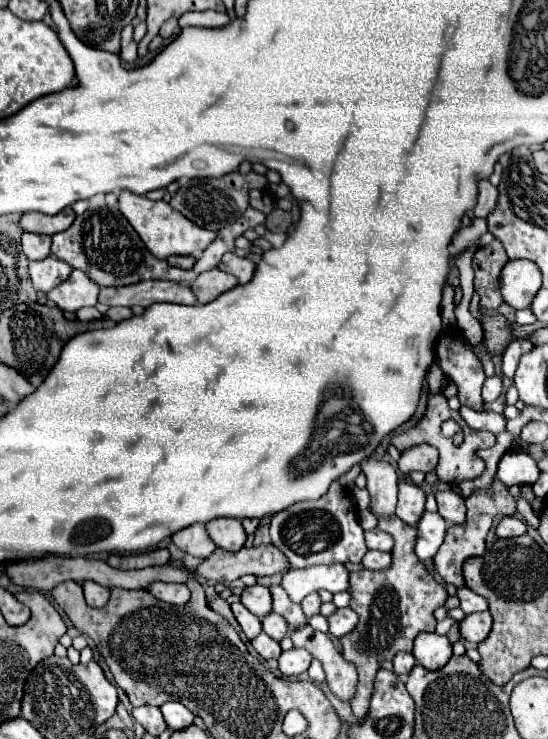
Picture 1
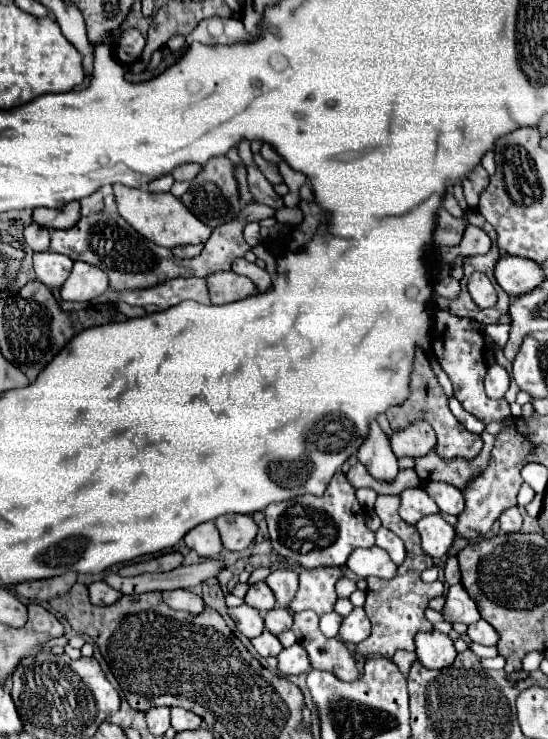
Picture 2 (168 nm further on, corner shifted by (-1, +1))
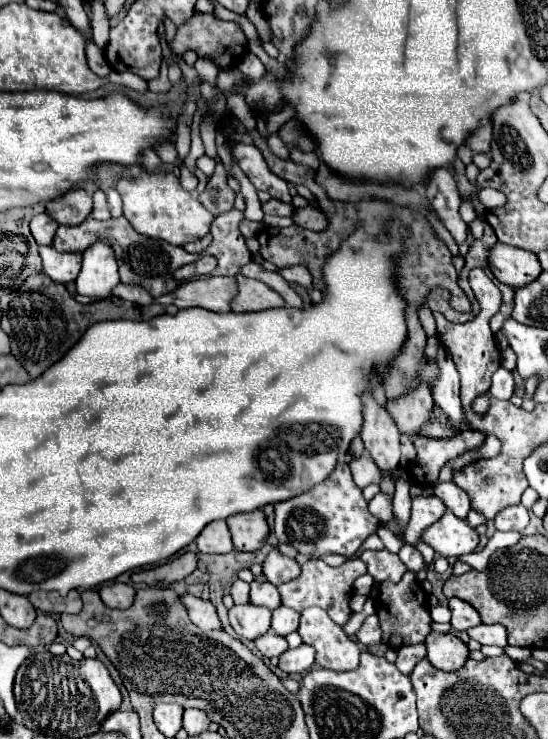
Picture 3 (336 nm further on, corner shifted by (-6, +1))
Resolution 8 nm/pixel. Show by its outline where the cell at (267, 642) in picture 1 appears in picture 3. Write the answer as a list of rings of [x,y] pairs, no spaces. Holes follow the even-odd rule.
[[[267,632],[255,640],[255,646],[263,656],[273,658],[273,656],[281,656],[287,650],[287,640],[283,636],[277,636],[275,632]]]

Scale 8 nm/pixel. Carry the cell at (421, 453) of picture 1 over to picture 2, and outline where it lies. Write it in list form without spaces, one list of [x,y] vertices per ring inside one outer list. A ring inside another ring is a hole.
[[[412,422],[406,430],[394,430],[390,436],[394,454],[400,456],[426,456],[436,446],[436,434],[428,422]]]

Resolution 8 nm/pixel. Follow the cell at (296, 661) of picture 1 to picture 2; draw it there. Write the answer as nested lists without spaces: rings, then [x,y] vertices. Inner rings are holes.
[[[294,644],[278,654],[278,670],[282,674],[302,674],[308,668],[310,668],[310,660],[300,644]]]

